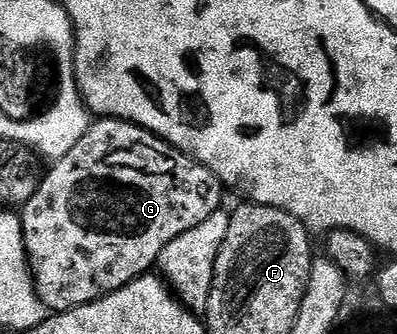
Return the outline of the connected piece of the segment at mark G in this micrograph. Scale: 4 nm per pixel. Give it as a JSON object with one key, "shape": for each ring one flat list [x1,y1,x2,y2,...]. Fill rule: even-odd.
{"shape":[[118,117,94,120,83,135,83,139,79,139,79,143,75,143,75,147,71,147,67,155,52,162,51,168,53,170,50,173,46,172,42,176,35,195,31,195,29,202,20,210,19,216,25,232,25,253,29,256,29,272,33,275,33,286,36,287,39,299,45,304,46,310,53,313,65,313,80,305,98,301,100,297,119,291,137,277,146,276,156,266,157,260,161,258,163,247,167,247,171,239,183,235,183,231,191,231,191,227,199,227,199,223,203,223,207,215,211,215,223,205,221,202,222,183,210,169,203,167,203,163,191,159,173,145,168,145,163,138,157,137,151,131,130,121,121,121]]}

